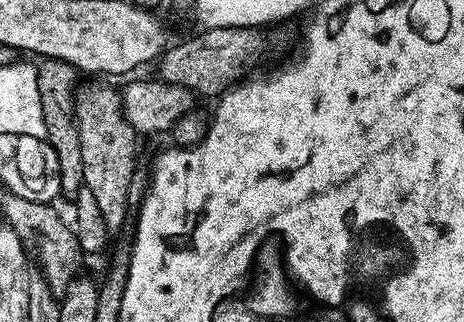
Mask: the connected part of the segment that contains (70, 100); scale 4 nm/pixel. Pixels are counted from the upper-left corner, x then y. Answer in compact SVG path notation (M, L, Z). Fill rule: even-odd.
M42 59L36 65L38 72L39 94L42 95L43 118L47 126L47 139L59 158L61 191L69 198L75 198L84 185L82 143L77 129L76 106L79 83L79 69L62 60Z

